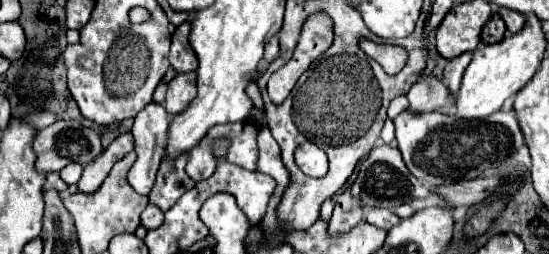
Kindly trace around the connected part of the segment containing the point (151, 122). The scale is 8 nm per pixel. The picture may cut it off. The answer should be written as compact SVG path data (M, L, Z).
M149 103L135 117L131 133L135 139L137 161L131 167L127 179L131 187L141 195L149 195L153 189L159 163L165 155L169 121L169 113L157 103Z

